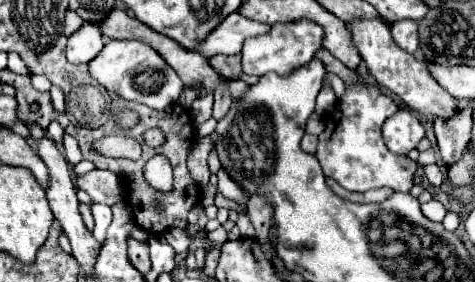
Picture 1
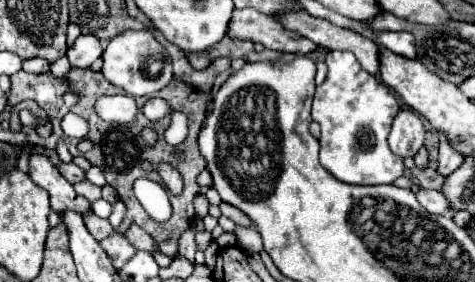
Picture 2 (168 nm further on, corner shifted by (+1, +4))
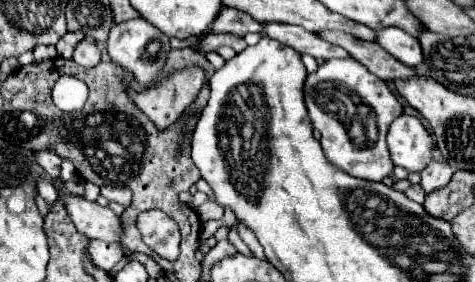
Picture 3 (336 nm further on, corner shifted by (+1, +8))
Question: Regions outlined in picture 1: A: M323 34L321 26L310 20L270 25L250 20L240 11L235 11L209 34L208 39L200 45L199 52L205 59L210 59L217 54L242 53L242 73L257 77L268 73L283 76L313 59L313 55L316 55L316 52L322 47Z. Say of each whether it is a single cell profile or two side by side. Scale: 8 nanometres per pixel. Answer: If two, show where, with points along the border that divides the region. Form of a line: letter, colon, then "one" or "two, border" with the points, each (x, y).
A: two, border (272, 25), (266, 33), (248, 38), (242, 44), (241, 52)

